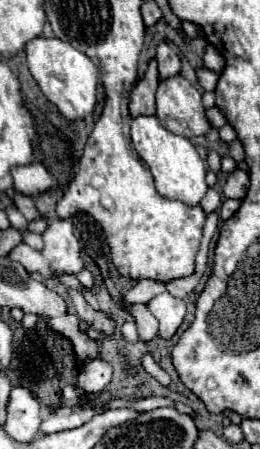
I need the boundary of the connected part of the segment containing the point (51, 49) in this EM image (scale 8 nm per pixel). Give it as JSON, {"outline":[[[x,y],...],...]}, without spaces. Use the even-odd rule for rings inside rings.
{"outline":[[[35,38],[25,46],[27,66],[37,86],[45,94],[45,98],[57,106],[59,114],[69,120],[83,120],[93,114],[97,102],[97,68],[95,64],[79,50],[75,50],[69,42],[59,38]]]}

